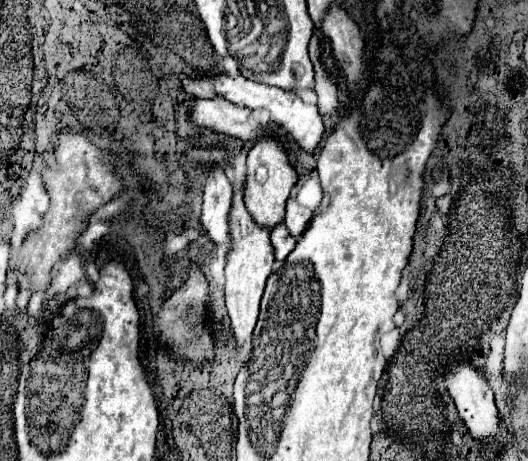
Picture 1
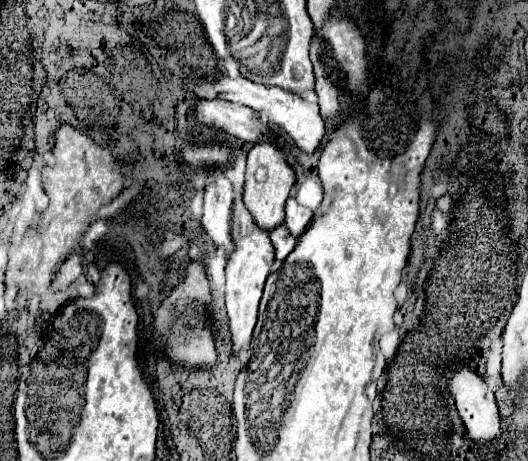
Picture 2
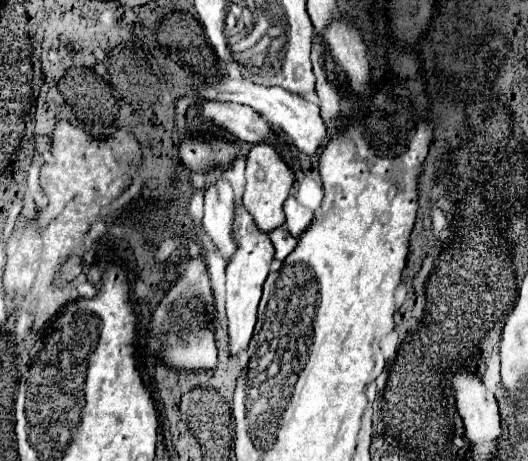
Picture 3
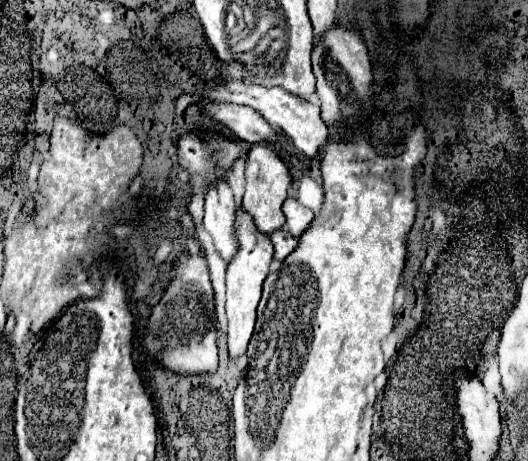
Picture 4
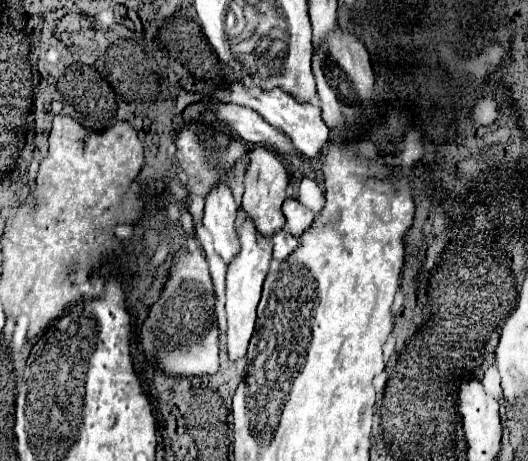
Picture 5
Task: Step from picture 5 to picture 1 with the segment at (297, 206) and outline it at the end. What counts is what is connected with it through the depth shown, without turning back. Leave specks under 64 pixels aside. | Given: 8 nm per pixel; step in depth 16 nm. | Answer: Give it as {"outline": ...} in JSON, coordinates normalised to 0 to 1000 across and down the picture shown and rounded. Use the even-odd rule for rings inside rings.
{"outline":[[[545,430],[538,486],[542,486],[542,495],[549,499],[549,508],[557,516],[568,516],[572,512],[572,503],[583,495],[583,482],[587,482],[591,469],[595,469],[595,460],[587,451],[576,451],[557,430]]]}

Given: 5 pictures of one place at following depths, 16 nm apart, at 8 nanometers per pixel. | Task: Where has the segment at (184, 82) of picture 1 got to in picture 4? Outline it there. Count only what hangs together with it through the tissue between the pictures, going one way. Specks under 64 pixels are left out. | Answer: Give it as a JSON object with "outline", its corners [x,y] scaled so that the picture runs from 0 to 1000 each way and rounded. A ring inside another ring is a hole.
{"outline":[[[424,169],[420,178],[413,178],[402,191],[386,191],[379,200],[383,213],[394,217],[413,217],[413,221],[443,221],[443,226],[462,226],[481,234],[489,247],[496,247],[504,256],[504,265],[519,278],[530,278],[553,308],[557,317],[595,343],[602,334],[602,325],[614,317],[617,299],[621,299],[621,278],[606,256],[606,234],[598,226],[587,226],[580,217],[568,217],[564,208],[553,208],[549,200],[538,200],[534,191],[492,191],[485,182],[470,182],[462,174],[443,174],[443,169]]]}

